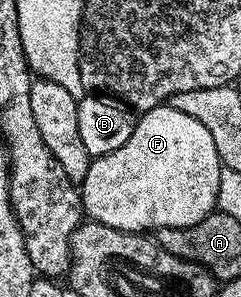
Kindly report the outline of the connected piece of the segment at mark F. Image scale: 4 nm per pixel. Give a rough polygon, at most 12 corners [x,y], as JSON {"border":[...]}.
{"border":[[140,113],[79,185],[90,221],[145,234],[217,208],[210,132]]}

